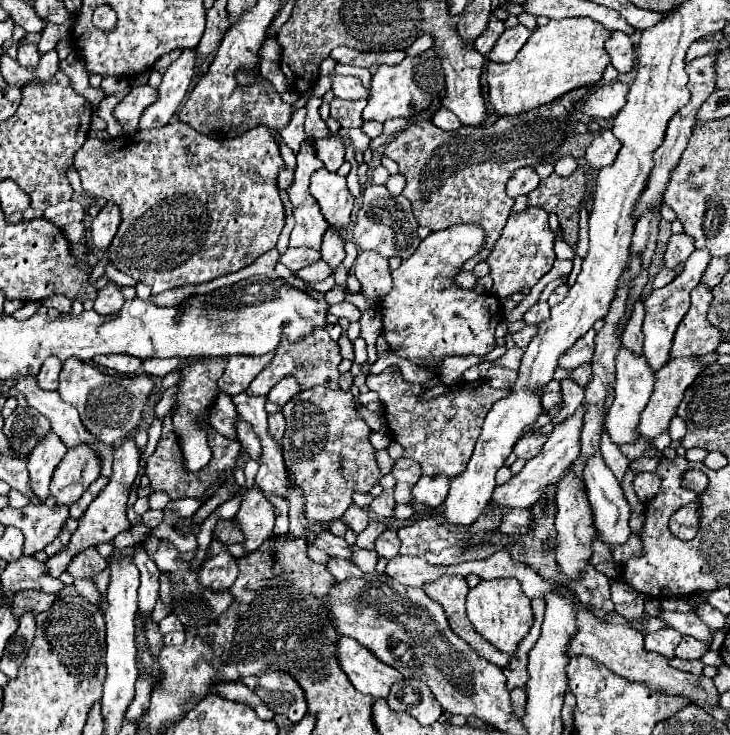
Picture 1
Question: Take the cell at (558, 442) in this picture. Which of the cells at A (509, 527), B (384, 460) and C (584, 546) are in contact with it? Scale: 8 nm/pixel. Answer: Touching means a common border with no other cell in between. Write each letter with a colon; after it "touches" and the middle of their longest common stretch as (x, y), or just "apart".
A: touches (515, 507)
B: apart
C: touches (568, 467)

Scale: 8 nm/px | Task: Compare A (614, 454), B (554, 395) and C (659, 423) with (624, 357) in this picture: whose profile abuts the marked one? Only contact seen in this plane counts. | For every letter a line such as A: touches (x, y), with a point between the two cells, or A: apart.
A: touches (611, 438)
B: apart
C: touches (646, 405)

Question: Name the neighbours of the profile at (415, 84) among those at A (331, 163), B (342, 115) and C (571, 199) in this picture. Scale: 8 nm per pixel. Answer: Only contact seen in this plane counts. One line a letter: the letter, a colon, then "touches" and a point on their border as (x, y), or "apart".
A: apart
B: touches (362, 111)
C: apart

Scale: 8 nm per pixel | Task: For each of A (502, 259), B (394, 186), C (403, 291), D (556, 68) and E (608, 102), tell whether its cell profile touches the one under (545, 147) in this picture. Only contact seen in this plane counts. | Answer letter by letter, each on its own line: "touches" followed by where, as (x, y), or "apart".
A: touches (498, 237)
B: touches (404, 183)
C: touches (466, 223)
D: touches (548, 102)
E: touches (586, 97)

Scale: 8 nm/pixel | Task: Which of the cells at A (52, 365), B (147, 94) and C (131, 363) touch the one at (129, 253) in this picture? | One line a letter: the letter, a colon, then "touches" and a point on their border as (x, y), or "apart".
A: apart
B: touches (131, 132)
C: apart

